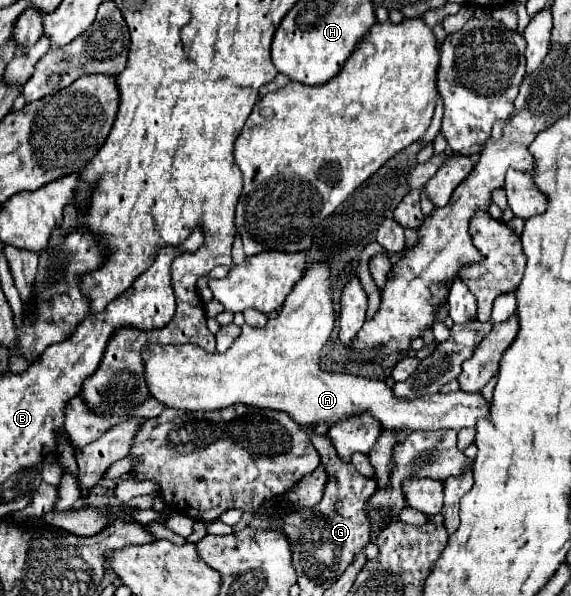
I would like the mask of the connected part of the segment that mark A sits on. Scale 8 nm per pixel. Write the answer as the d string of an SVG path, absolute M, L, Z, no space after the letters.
M321 259L311 263L295 283L283 309L265 327L243 325L241 335L225 353L207 353L197 345L147 345L141 355L151 397L175 409L213 411L229 405L253 405L285 411L301 427L319 421L341 421L355 415L371 415L381 423L381 431L427 431L475 427L479 417L487 417L489 403L481 393L435 393L415 399L397 397L379 379L351 373L331 373L319 367L321 349L335 327L331 263Z

